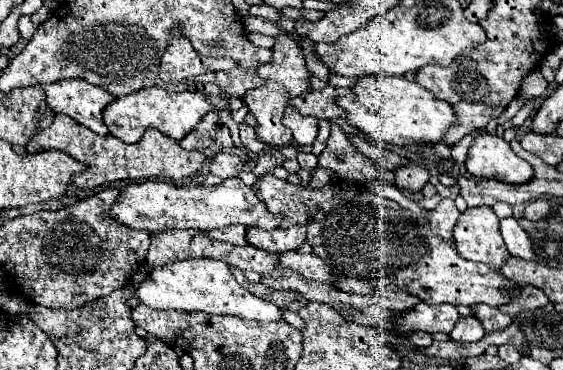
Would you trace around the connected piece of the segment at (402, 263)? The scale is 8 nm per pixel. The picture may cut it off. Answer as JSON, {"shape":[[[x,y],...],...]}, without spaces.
{"shape":[[[266,174],[260,180],[260,196],[266,204],[266,208],[272,214],[282,214],[280,228],[290,228],[292,224],[306,226],[308,236],[306,244],[312,246],[312,252],[324,262],[328,262],[332,276],[336,282],[332,284],[334,288],[350,294],[374,294],[376,290],[386,290],[388,286],[398,286],[406,290],[412,296],[418,296],[424,304],[464,304],[464,306],[476,306],[476,304],[488,304],[488,306],[502,306],[510,300],[506,292],[518,290],[514,282],[508,282],[500,272],[490,270],[486,264],[480,262],[468,262],[456,254],[454,242],[452,242],[452,228],[456,224],[458,208],[454,200],[444,198],[438,208],[426,212],[424,216],[418,218],[418,242],[400,242],[404,238],[404,226],[408,222],[408,210],[400,208],[396,202],[386,200],[380,194],[374,194],[372,190],[358,190],[348,182],[330,182],[324,188],[312,190],[304,186],[294,186],[286,180],[278,180],[274,174]]]}

